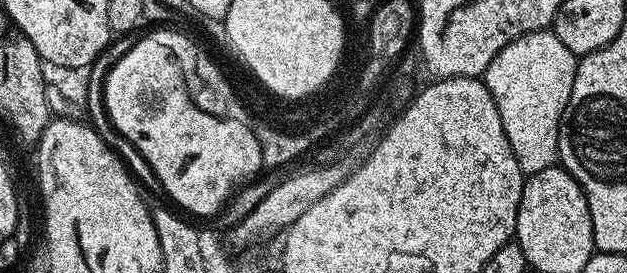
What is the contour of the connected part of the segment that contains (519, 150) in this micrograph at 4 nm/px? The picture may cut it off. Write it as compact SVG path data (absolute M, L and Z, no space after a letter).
M551 29L534 31L528 35L517 37L517 41L505 45L505 49L501 49L501 53L497 53L497 57L493 57L493 61L489 64L486 71L483 72L481 78L486 83L493 101L497 105L497 113L501 113L501 125L505 125L505 137L509 137L509 145L513 149L513 157L517 157L517 165L523 170L524 176L536 175L541 169L556 166L559 157L559 126L561 125L561 117L563 116L565 105L569 105L569 97L573 93L573 77L576 73L576 55L569 49L565 49L565 45L561 45L561 41L555 35L554 30Z

